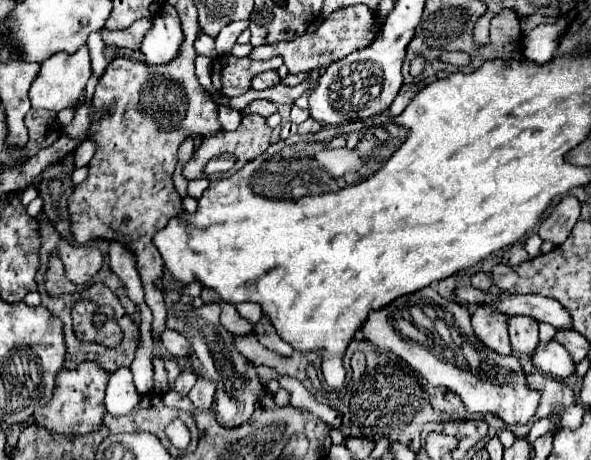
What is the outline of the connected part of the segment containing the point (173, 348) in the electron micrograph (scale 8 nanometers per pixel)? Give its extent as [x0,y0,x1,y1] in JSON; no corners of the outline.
[161,330,189,358]

